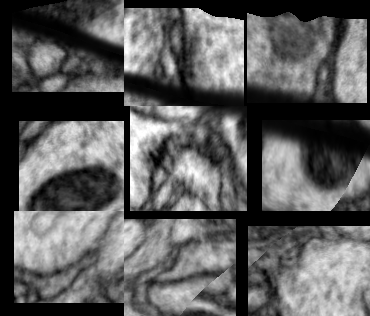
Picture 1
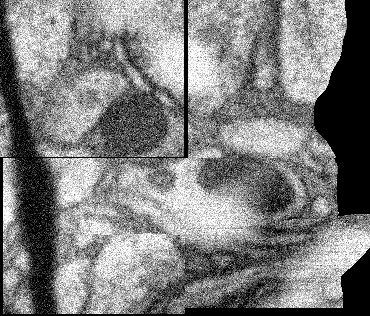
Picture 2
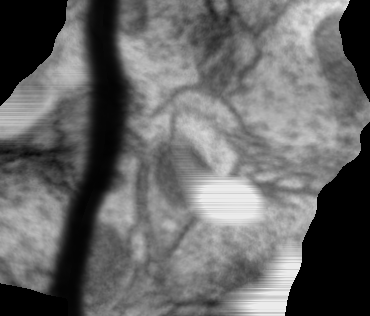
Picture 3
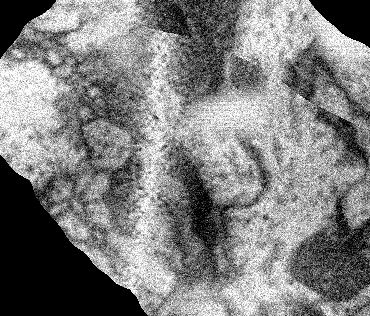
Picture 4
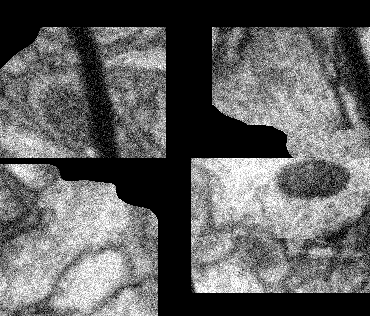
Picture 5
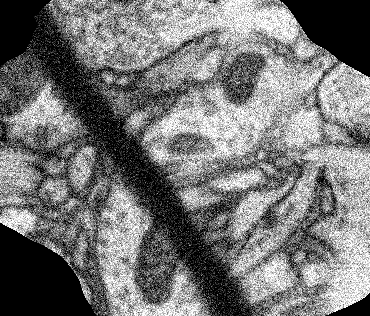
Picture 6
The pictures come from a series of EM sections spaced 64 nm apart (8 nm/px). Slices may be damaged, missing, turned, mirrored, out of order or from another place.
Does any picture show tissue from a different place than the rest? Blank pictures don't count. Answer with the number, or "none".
4

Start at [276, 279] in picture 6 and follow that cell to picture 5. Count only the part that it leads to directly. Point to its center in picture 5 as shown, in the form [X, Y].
[158, 59]

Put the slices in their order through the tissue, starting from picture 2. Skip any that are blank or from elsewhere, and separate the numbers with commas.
2, 5, 3, 1, 6

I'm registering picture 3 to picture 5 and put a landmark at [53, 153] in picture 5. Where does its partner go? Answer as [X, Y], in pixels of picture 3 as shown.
[142, 293]

